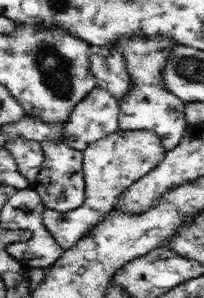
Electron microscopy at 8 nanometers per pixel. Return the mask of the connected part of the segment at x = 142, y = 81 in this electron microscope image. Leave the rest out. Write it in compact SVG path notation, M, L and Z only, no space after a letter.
M158 33L154 37L148 35L120 37L116 44L123 54L127 74L131 78L127 92L119 100L119 128L154 131L155 135L159 136L166 154L167 151L176 148L188 125L185 120L185 102L165 87L166 60L169 60L172 48L178 45L177 41L173 37Z

